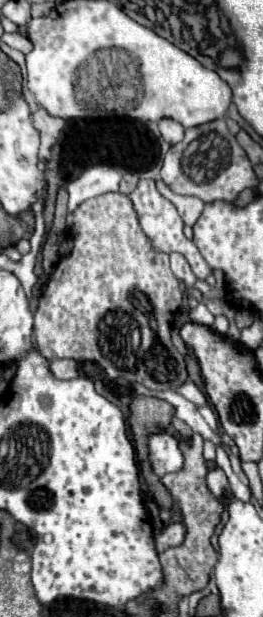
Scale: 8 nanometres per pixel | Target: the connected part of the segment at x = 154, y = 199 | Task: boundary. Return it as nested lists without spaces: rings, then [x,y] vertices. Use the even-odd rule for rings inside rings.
[[[139,181],[137,189],[133,193],[129,193],[129,199],[133,201],[133,209],[139,217],[139,225],[143,229],[143,233],[149,237],[151,245],[155,251],[159,253],[181,253],[185,255],[185,259],[189,261],[191,265],[191,271],[195,273],[197,279],[205,279],[211,269],[209,265],[205,263],[205,259],[201,257],[199,249],[193,245],[193,241],[189,241],[185,235],[183,235],[183,221],[175,209],[175,205],[171,201],[167,201],[155,187],[155,181]]]

